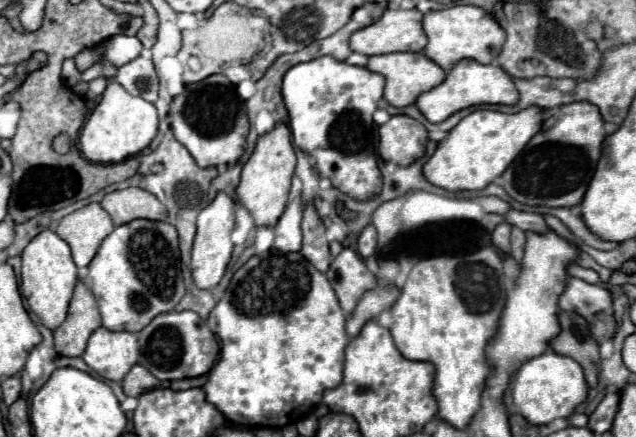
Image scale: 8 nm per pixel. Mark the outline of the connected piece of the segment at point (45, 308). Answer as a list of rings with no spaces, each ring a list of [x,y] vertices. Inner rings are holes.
[[[43,230],[27,244],[21,260],[21,294],[25,296],[29,308],[35,312],[39,322],[49,330],[55,330],[67,316],[67,306],[77,284],[77,266],[71,258],[69,244],[61,240],[55,232]]]

